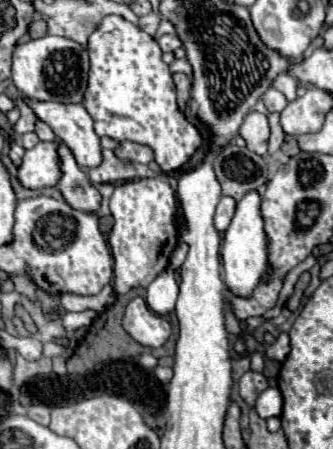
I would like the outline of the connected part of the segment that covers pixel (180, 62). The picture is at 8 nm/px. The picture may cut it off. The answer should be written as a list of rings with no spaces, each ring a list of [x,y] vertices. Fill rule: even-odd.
[[[182,47],[178,48],[177,50],[174,51],[175,55],[175,60],[173,63],[169,65],[170,71],[172,73],[177,73],[177,72],[183,72],[189,77],[192,76],[192,67],[188,63],[184,49]]]

